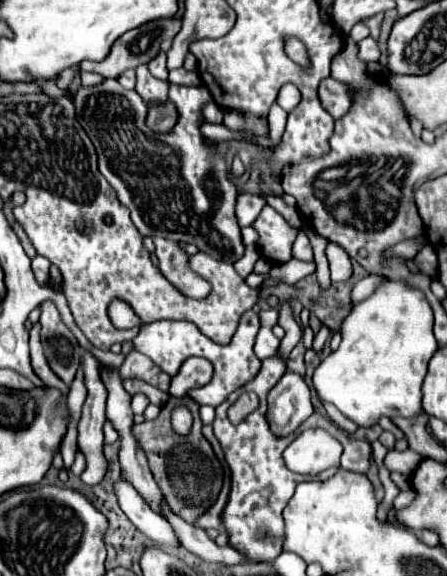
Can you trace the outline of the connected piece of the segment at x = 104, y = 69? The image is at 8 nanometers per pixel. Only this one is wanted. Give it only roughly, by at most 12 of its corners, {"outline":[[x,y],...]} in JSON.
{"outline":[[178,19],[152,21],[116,41],[104,61],[80,69],[118,79],[152,61]]}

